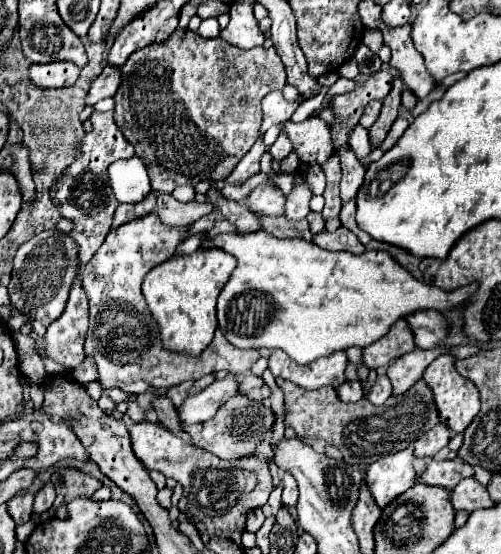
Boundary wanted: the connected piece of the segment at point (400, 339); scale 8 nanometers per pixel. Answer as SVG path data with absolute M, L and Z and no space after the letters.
M399 319L383 339L363 349L363 363L369 369L375 369L381 365L389 365L393 359L413 349L415 349L415 341L411 335L411 327L407 327L405 319Z

